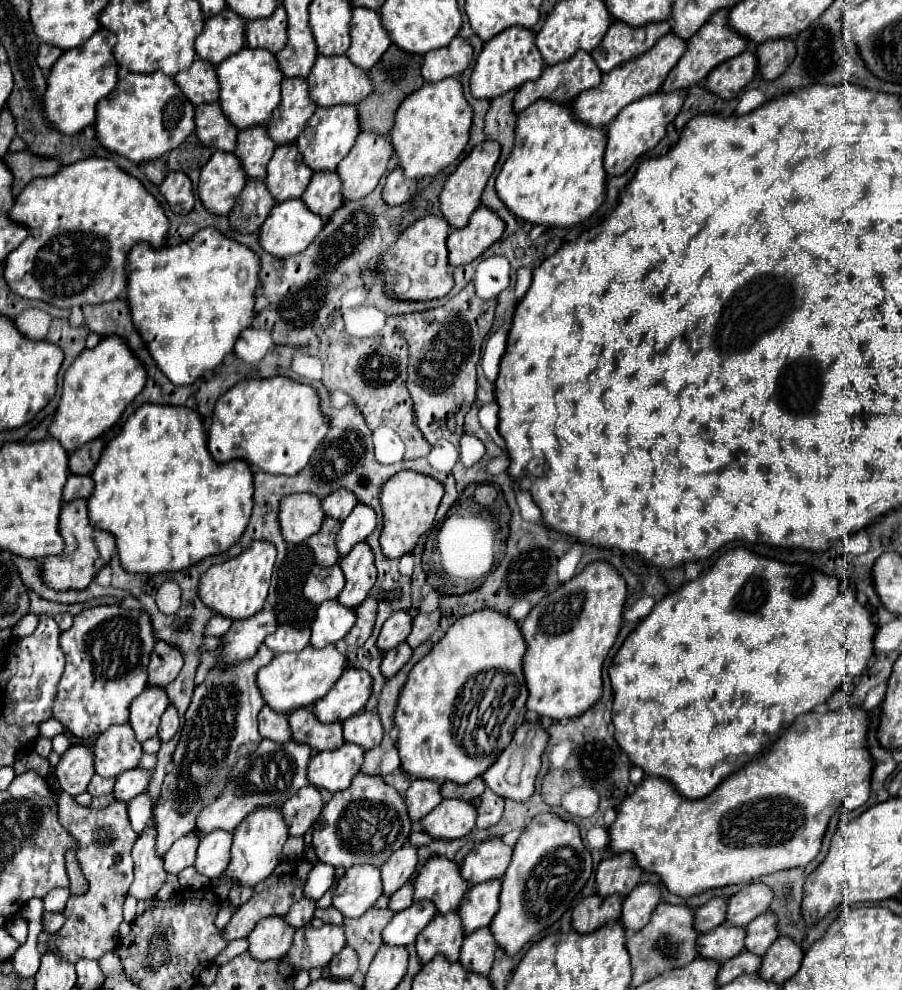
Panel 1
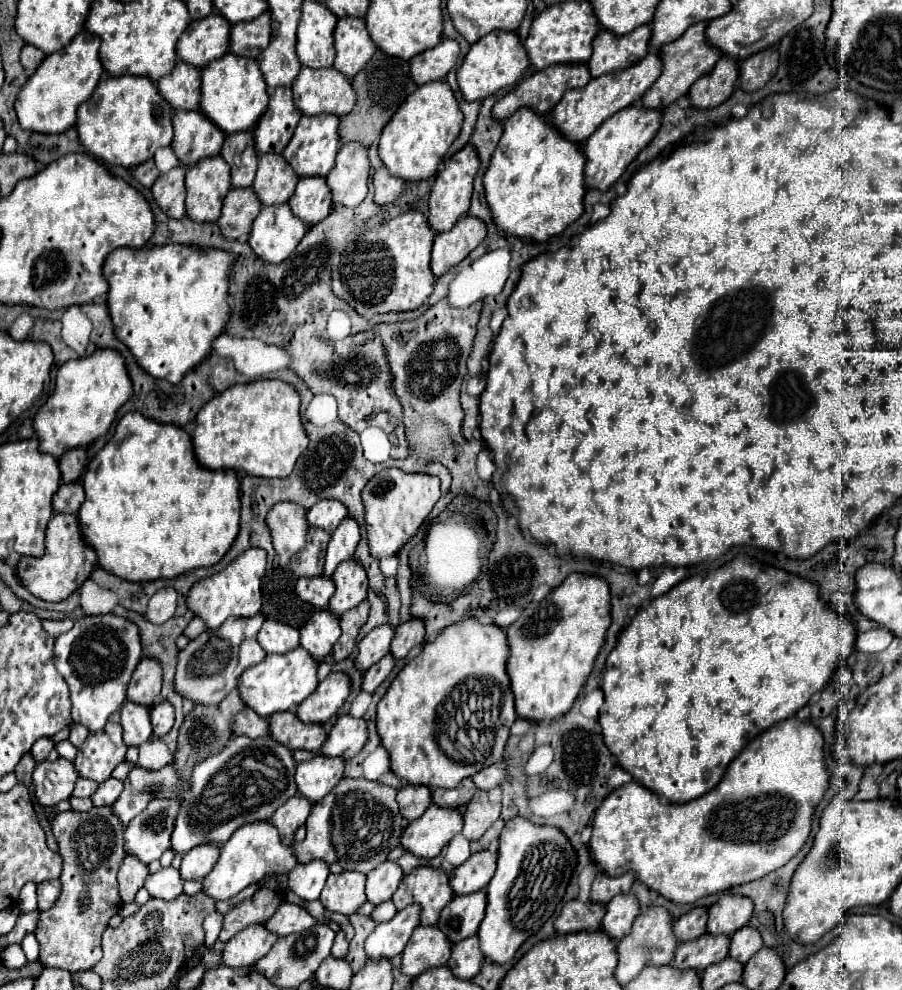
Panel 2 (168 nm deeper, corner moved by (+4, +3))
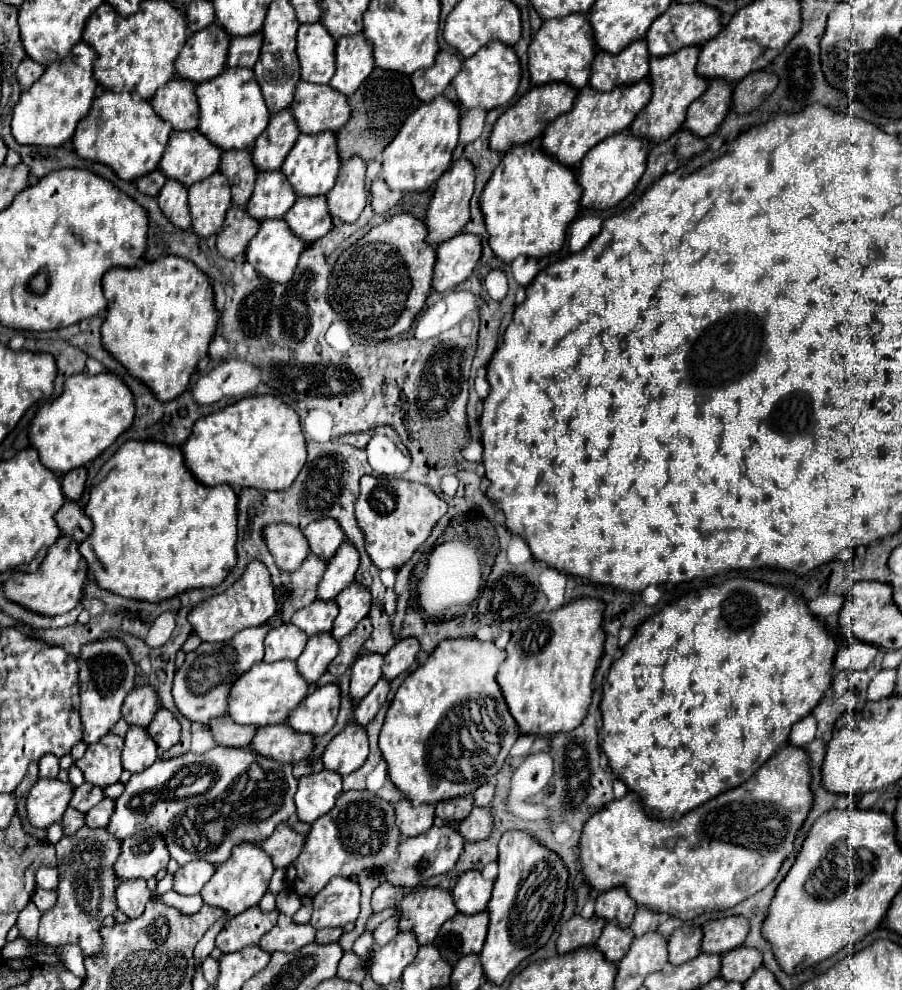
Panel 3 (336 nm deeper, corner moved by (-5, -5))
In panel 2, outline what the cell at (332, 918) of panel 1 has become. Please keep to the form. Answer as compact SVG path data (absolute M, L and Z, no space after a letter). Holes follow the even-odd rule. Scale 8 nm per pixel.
M340 930L340 932L336 934L334 946L332 946L332 956L334 956L334 958L346 958L346 952L348 952L348 940L346 940L344 932Z

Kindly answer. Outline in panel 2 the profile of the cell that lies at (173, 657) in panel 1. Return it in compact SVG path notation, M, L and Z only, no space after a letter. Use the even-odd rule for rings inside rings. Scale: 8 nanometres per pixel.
M142 658L126 686L126 700L142 706L152 706L162 688L162 668L158 662Z

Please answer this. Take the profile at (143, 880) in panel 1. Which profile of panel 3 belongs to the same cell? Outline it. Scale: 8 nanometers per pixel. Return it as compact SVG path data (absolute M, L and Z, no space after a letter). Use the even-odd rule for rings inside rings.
M143 878L119 882L117 904L119 904L119 910L125 912L129 918L139 918L149 900L151 900L151 892Z

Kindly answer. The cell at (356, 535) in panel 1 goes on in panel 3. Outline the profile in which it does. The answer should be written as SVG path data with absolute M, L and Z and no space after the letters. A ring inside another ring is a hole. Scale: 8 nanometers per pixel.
M343 542L339 546L339 552L329 560L327 574L323 574L319 582L319 596L323 600L335 598L343 588L347 588L357 572L359 566L359 552L351 542Z

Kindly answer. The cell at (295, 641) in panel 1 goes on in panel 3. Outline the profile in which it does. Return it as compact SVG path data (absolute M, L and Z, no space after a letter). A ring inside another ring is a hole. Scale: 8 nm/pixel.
M283 624L269 630L265 638L265 662L297 660L303 652L307 636L293 624Z

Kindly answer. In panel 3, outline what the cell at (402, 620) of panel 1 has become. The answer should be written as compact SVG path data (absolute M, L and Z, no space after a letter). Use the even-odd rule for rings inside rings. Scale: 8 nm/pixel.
M363 654L351 670L351 698L361 700L383 674L383 654Z

